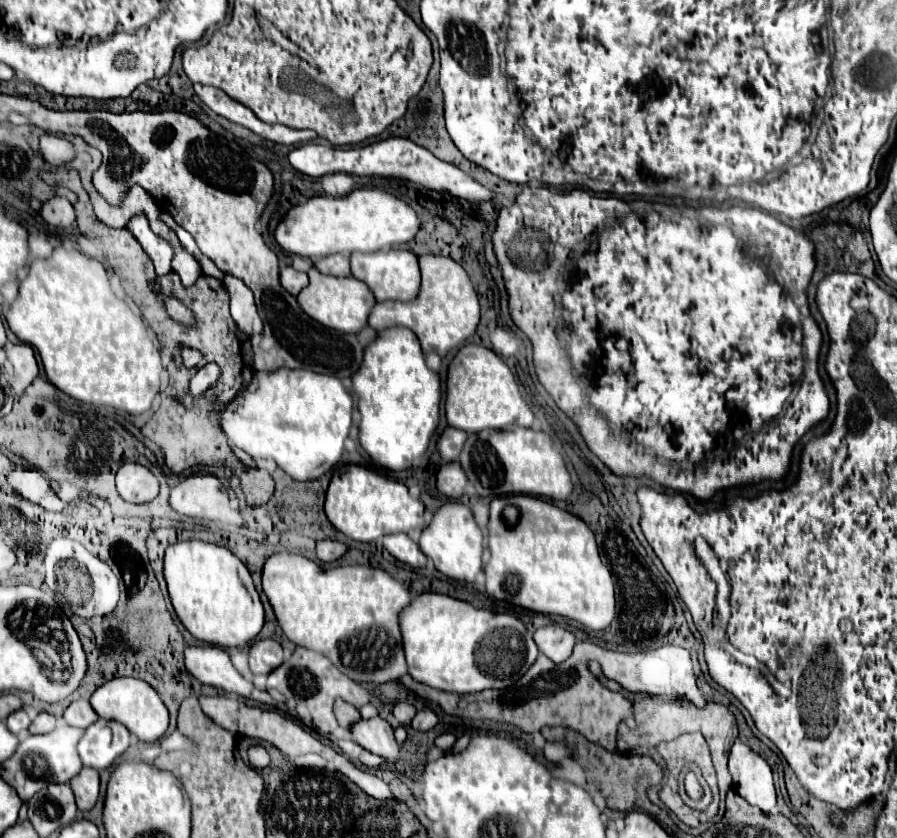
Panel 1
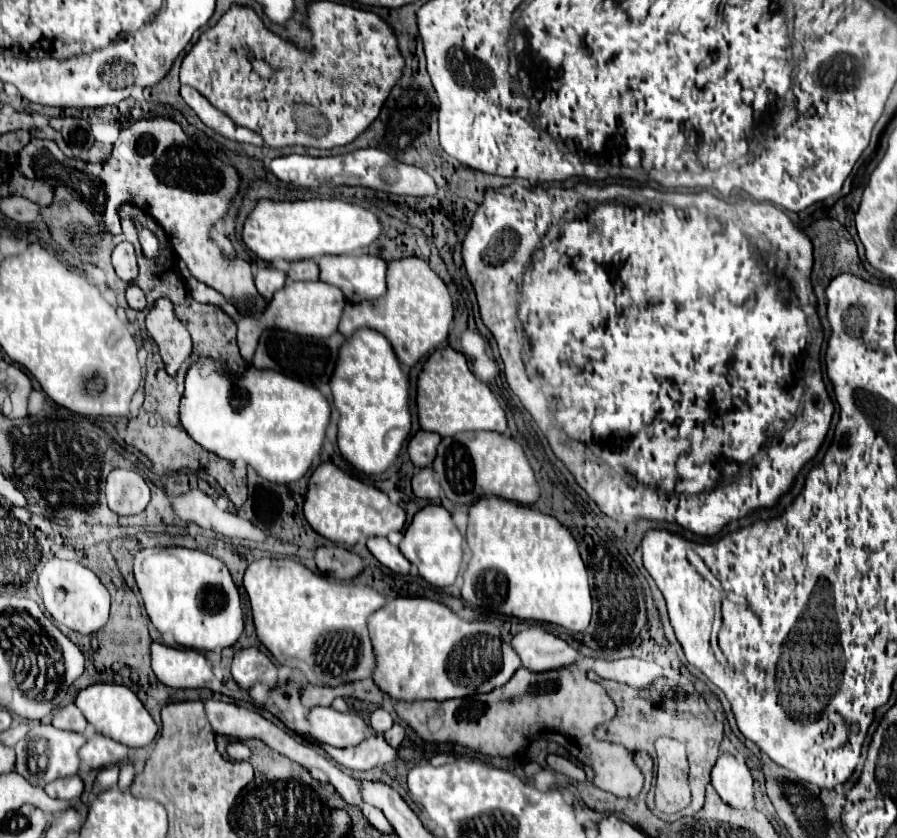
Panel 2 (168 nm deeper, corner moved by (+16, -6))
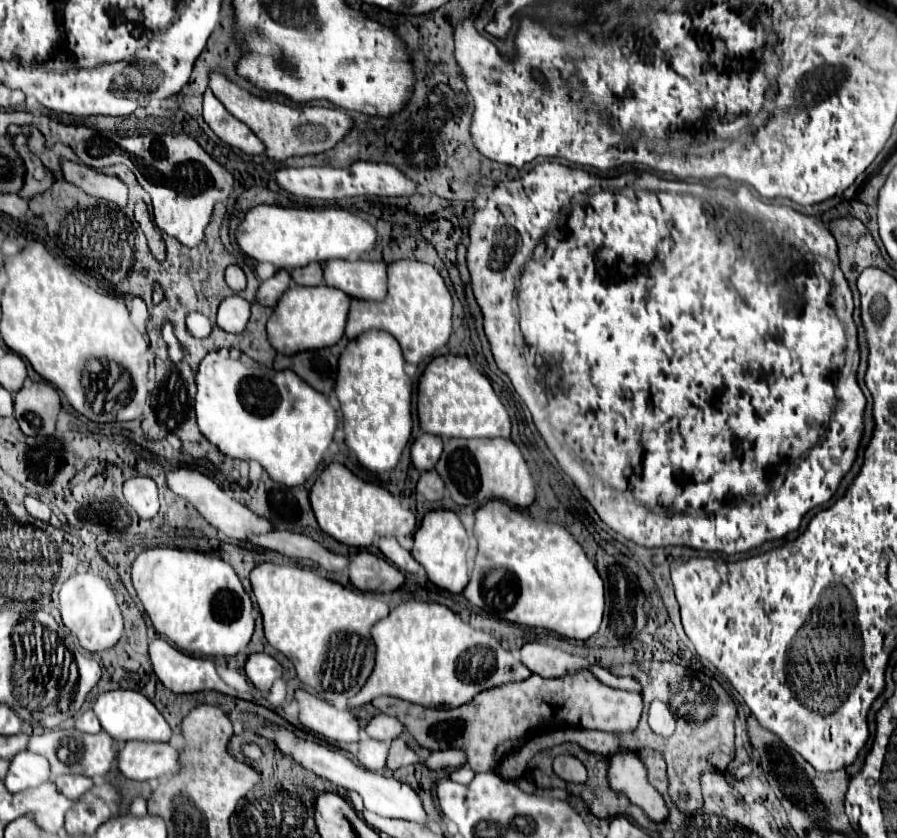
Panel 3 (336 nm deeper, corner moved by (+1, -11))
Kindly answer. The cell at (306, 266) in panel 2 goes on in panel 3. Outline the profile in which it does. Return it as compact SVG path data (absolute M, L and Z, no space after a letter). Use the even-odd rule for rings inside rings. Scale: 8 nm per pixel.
M307 264L303 268L295 268L291 272L291 278L299 286L321 286L325 282L321 264Z

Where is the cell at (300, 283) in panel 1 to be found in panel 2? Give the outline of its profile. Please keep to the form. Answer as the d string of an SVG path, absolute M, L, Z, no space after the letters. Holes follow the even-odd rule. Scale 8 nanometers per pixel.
M262 267L254 275L254 285L256 285L258 293L266 301L272 299L272 295L276 293L276 289L282 289L284 287L284 281L286 281L286 273L284 271L278 271L278 269L272 269L272 267Z

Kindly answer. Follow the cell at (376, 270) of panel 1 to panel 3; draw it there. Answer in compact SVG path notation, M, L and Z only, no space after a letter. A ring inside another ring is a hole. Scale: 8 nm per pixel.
M331 260L323 266L325 284L359 300L387 298L387 264L365 260Z

